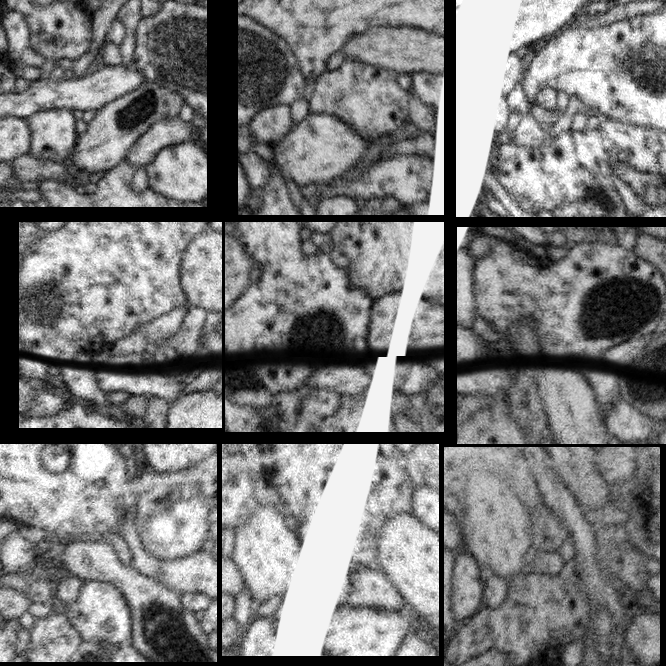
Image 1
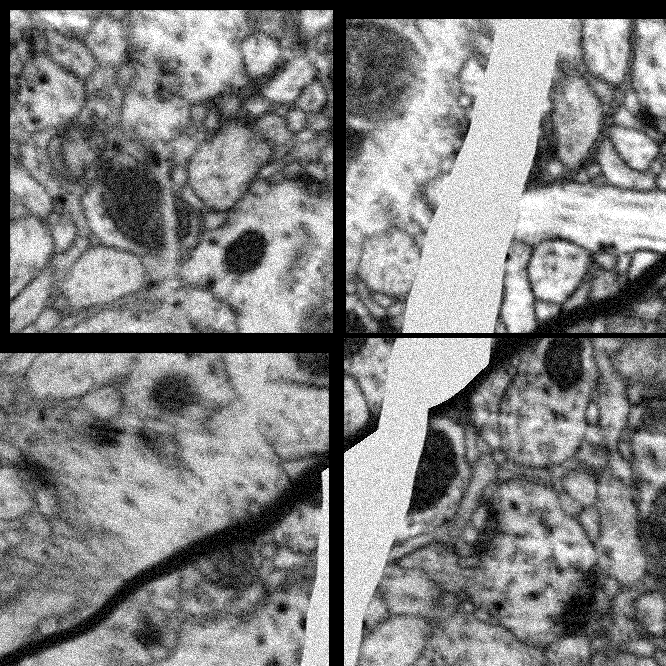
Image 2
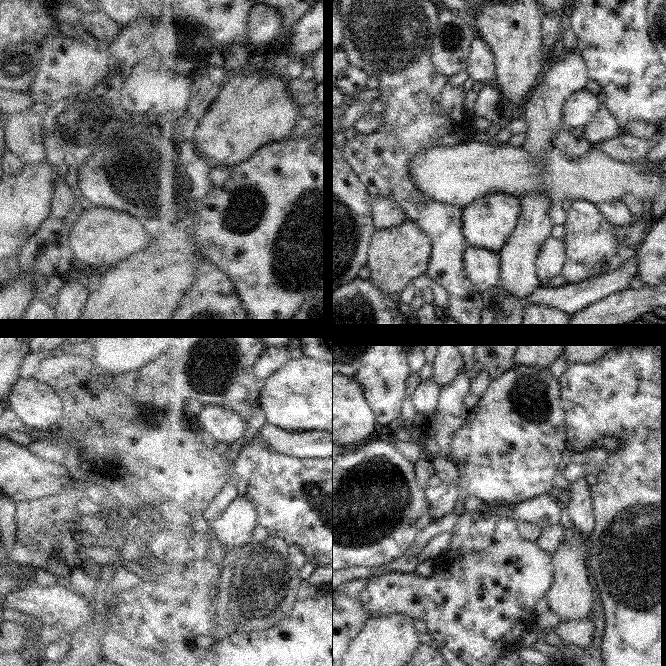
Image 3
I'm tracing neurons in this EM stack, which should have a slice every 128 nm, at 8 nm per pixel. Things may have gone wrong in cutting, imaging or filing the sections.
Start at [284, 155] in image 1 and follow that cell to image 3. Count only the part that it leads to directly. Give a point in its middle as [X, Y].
[520, 278]

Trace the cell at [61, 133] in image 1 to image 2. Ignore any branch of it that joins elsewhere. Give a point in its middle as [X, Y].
[638, 148]

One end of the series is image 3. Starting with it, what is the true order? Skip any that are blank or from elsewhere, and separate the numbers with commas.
3, 2, 1

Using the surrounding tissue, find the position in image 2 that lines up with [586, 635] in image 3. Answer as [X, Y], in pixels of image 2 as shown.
[647, 617]

